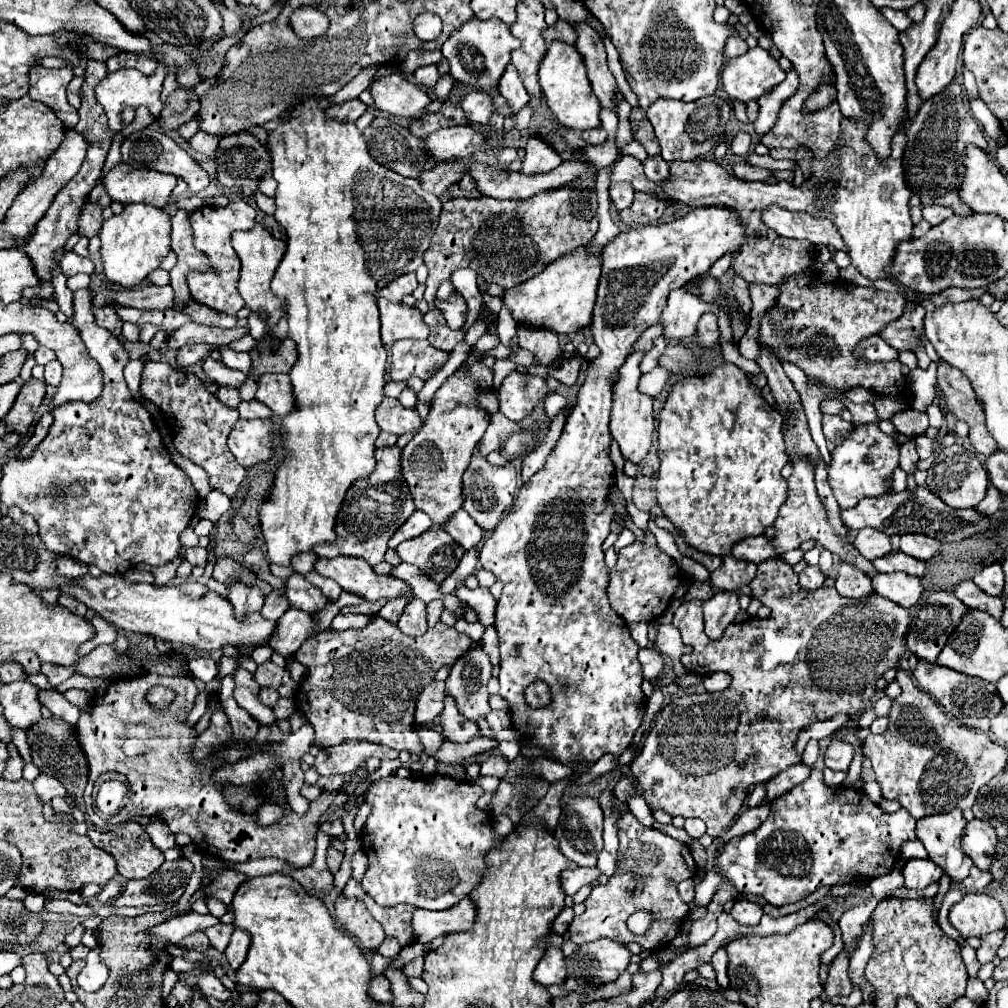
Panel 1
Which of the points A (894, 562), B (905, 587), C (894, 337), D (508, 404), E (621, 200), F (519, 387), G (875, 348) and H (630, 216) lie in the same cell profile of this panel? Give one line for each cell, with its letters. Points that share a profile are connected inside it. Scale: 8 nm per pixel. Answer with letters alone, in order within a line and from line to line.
A
B
C
D F
E
G
H

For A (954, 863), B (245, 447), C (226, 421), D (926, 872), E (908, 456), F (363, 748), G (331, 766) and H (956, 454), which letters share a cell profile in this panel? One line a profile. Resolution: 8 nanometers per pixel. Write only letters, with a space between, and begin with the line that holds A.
A
B
C
D
E
F G
H

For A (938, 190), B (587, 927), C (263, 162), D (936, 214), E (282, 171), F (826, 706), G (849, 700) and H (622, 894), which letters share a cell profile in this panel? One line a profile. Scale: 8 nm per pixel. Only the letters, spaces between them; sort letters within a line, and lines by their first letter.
A
B H
C
D
E
F G

